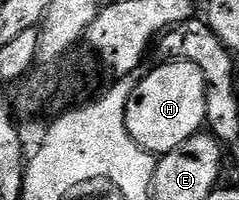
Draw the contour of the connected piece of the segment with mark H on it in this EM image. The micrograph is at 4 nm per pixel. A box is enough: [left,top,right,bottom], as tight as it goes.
[125,59,207,158]

